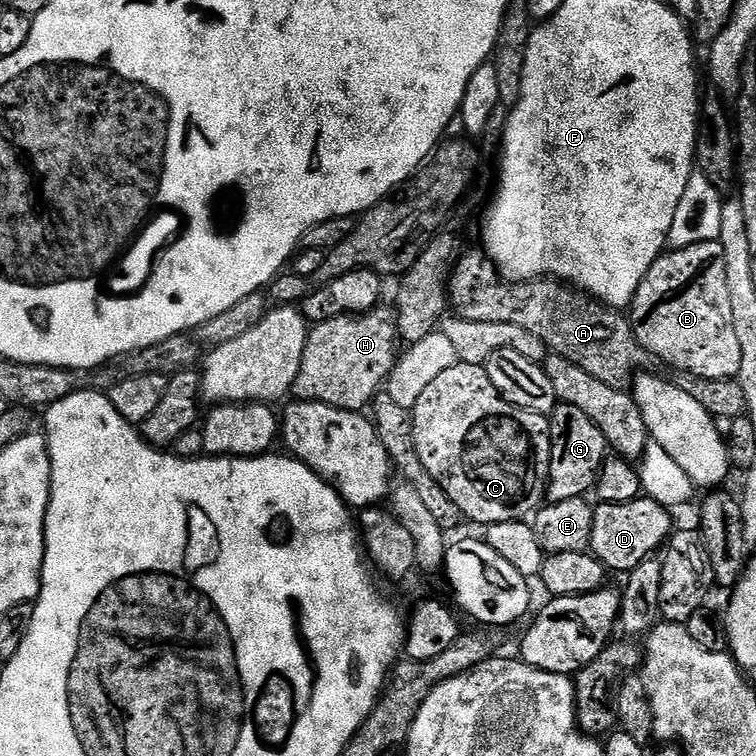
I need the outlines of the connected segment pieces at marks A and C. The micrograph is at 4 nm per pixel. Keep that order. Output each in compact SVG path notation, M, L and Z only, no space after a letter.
M476 246L461 251L448 278L448 299L455 315L470 322L506 322L530 330L534 338L542 338L549 353L574 362L586 374L594 374L598 382L624 390L631 385L646 361L646 353L636 340L632 321L621 309L603 304L587 292L555 278L505 282L495 264Z
M457 362L450 366L450 370L438 374L430 386L422 393L422 398L410 409L412 414L412 425L414 426L414 446L418 446L418 458L422 458L422 466L430 470L430 478L450 494L450 502L458 506L461 517L465 521L473 520L476 524L487 526L489 524L510 522L511 520L523 521L531 517L536 509L541 507L546 500L546 489L548 486L548 471L550 470L550 450L552 449L552 426L548 416L543 416L537 412L531 412L525 408L519 408L504 399L504 395L490 382L487 367L483 364L461 364Z

